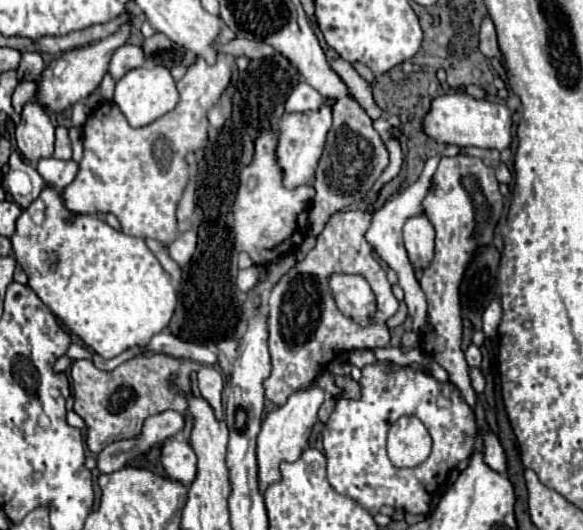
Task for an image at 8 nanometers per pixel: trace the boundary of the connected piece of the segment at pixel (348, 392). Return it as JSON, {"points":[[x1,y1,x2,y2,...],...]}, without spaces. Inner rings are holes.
{"points":[[336,376,334,380,336,380,336,386,340,386,344,390,344,396,354,398,354,400,358,400,362,396,360,394,360,384,354,378,350,378,350,376]]}

